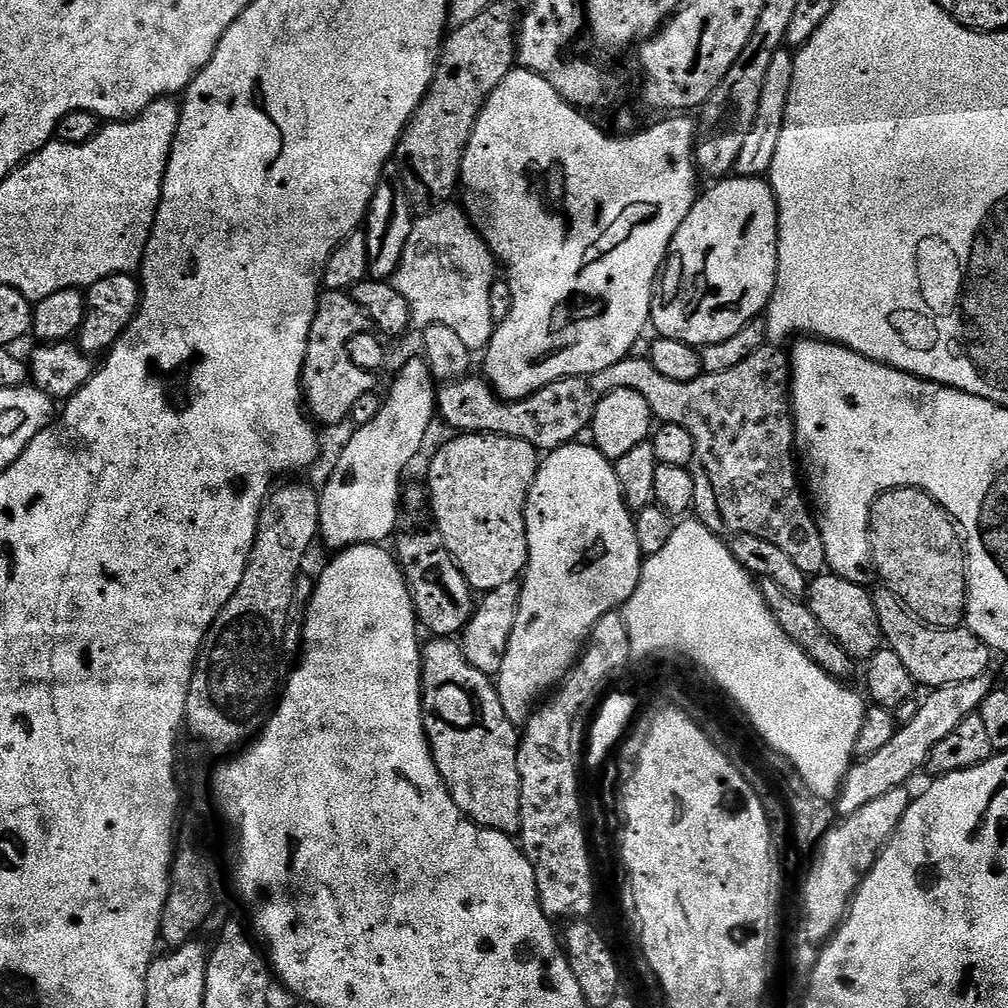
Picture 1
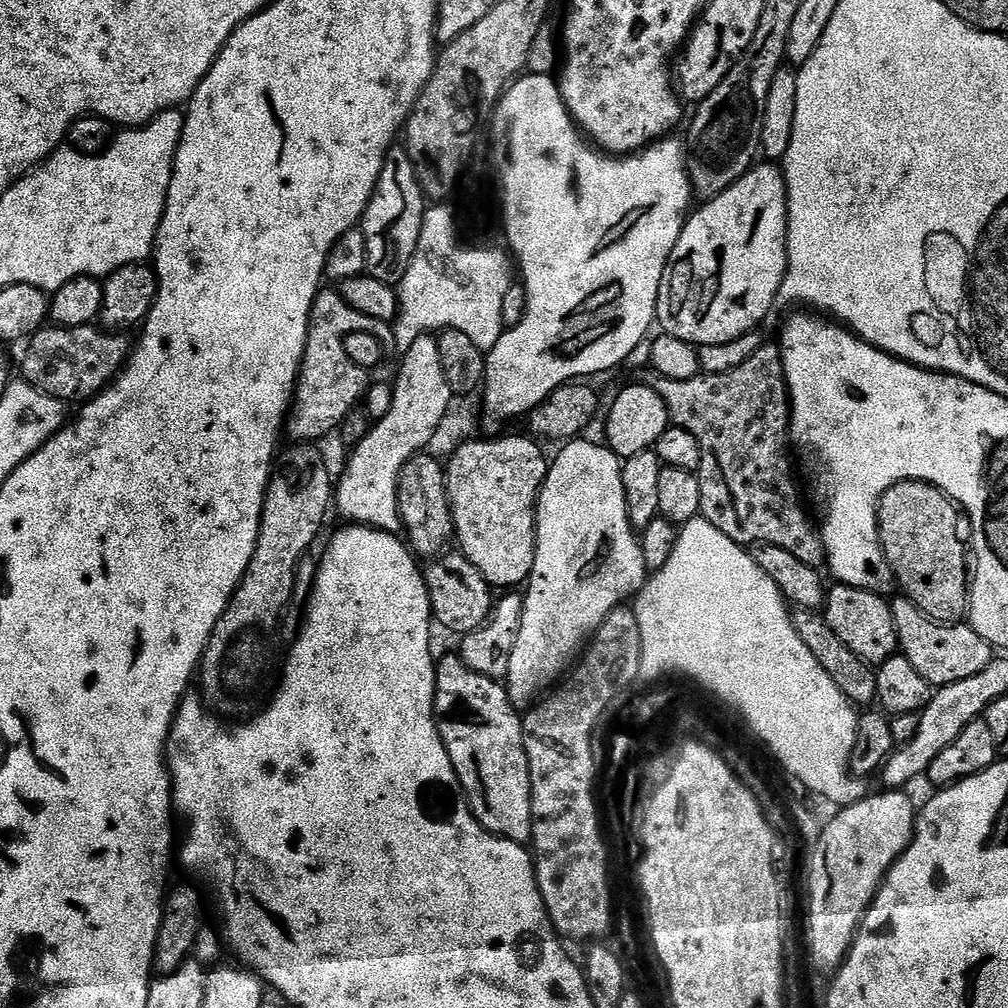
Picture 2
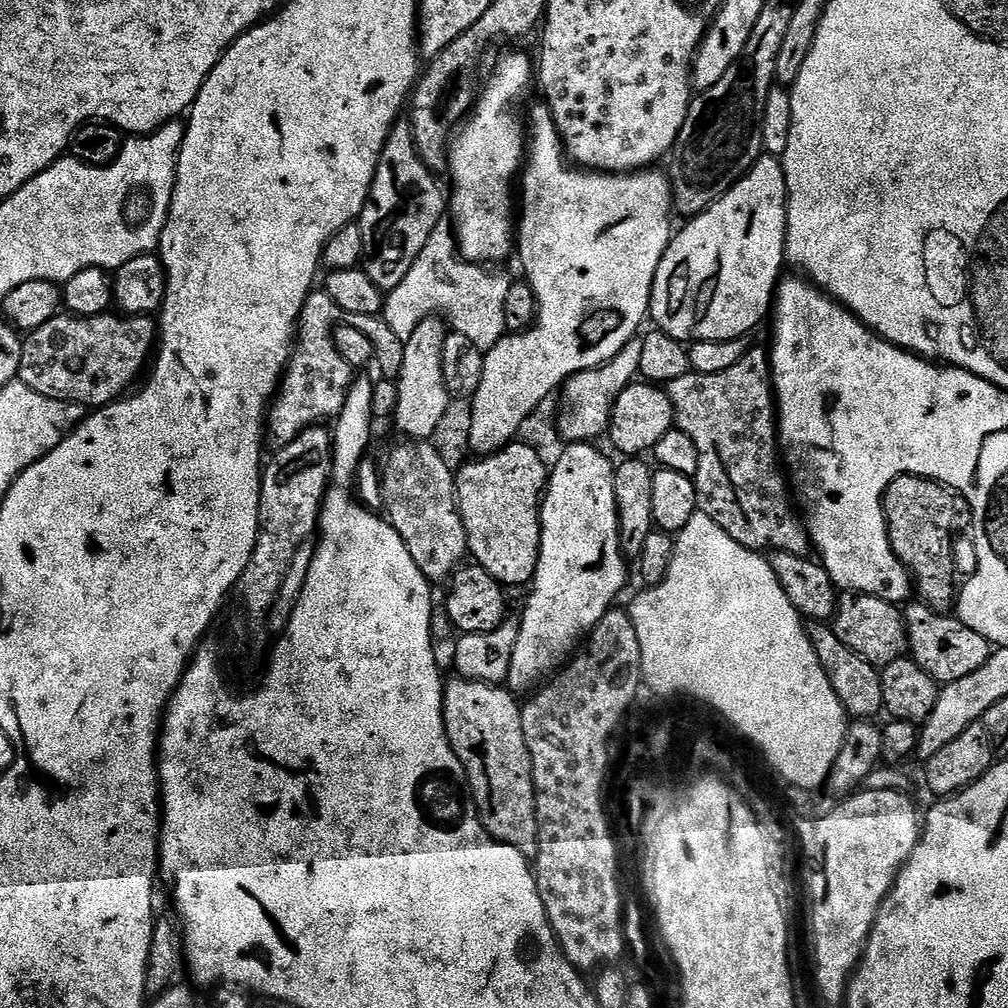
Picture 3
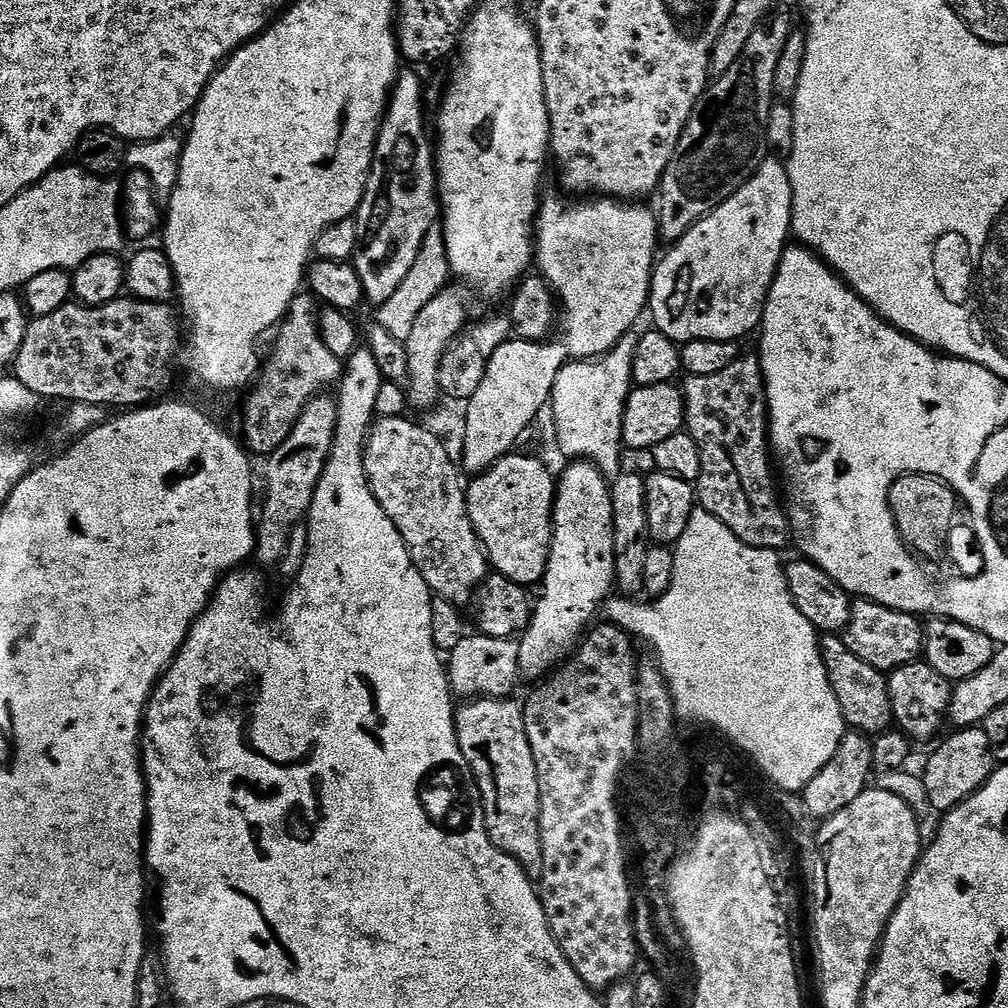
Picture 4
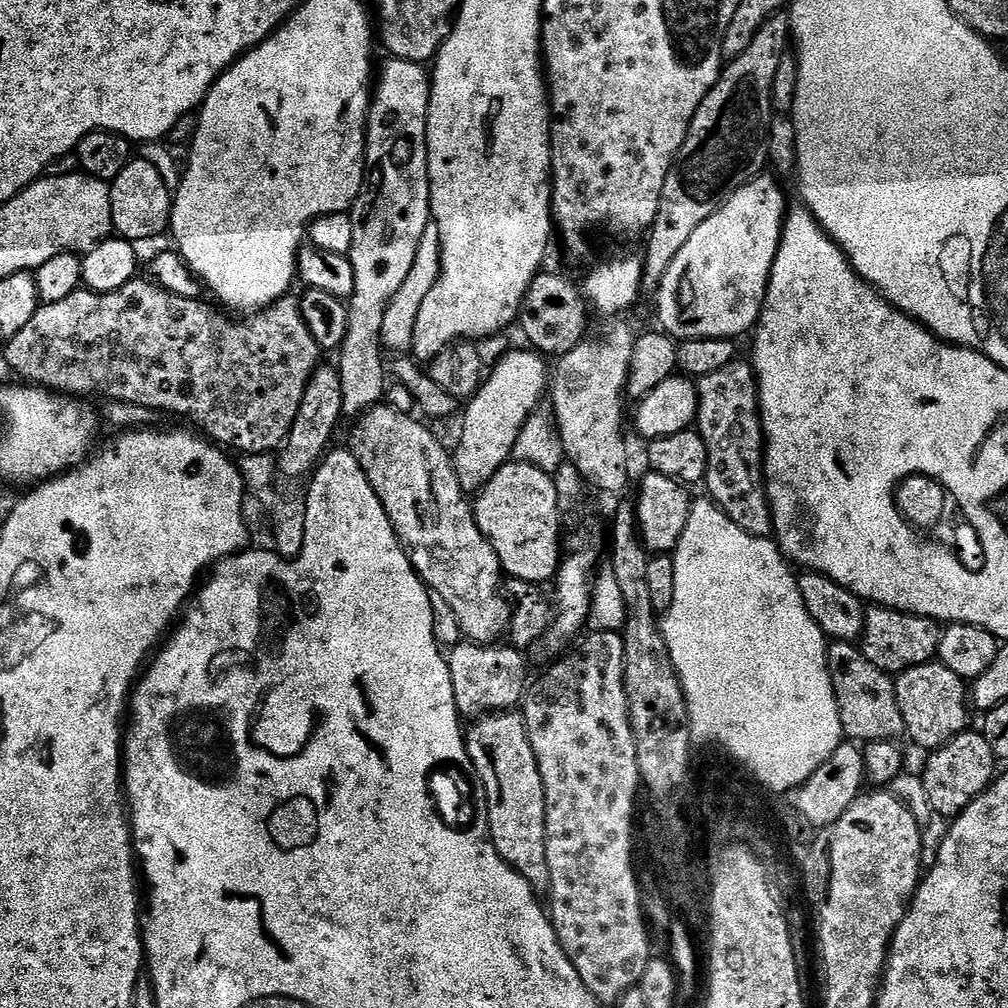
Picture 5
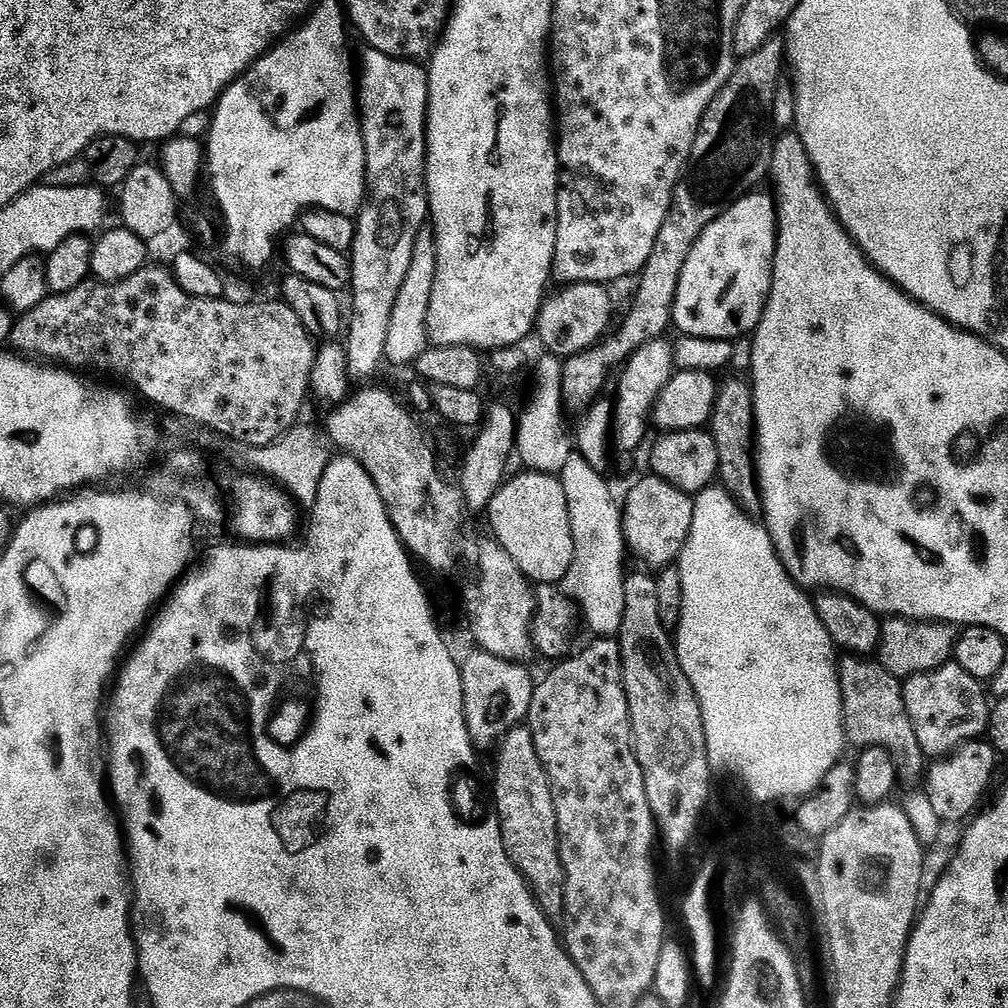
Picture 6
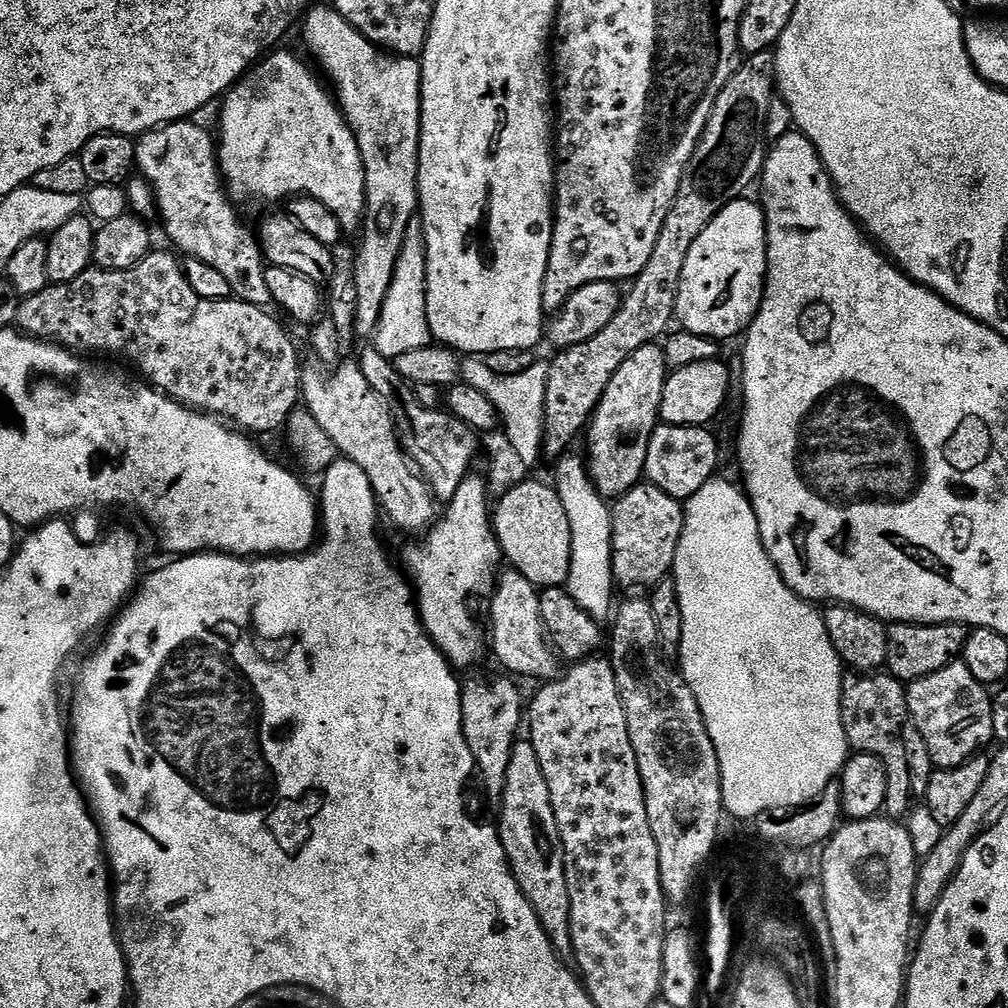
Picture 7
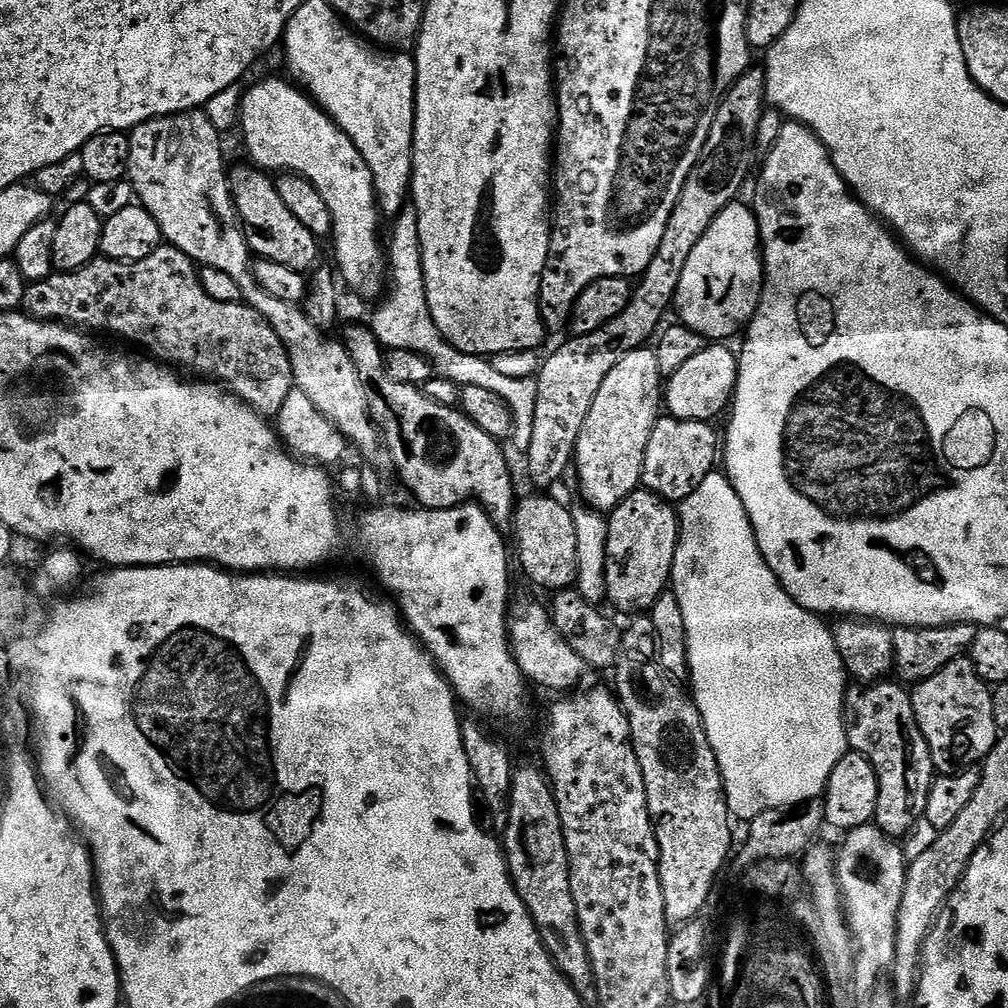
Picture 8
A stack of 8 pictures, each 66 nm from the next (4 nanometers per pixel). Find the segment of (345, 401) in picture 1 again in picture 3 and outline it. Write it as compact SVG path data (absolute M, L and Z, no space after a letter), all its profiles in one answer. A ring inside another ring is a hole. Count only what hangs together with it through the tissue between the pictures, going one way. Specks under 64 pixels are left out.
M313 290L304 300L300 319L296 326L292 355L288 357L288 367L280 381L274 403L266 417L266 444L269 449L285 448L298 438L307 428L319 425L324 419L335 419L345 405L345 394L354 379L354 369L350 367L333 344L332 333L341 323L354 326L367 334L376 351L376 367L385 380L395 380L402 368L405 354L404 341L386 325L383 317L341 313L334 298L326 290Z

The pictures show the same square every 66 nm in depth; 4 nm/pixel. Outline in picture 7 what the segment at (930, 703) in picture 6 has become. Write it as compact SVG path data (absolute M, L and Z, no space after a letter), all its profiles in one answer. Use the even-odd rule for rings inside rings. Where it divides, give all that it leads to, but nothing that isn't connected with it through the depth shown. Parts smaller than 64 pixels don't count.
M963 659L926 678L911 681L907 689L912 721L918 726L918 734L922 734L937 769L962 766L971 756L983 753L988 743L993 743L992 696L989 689L970 674Z

